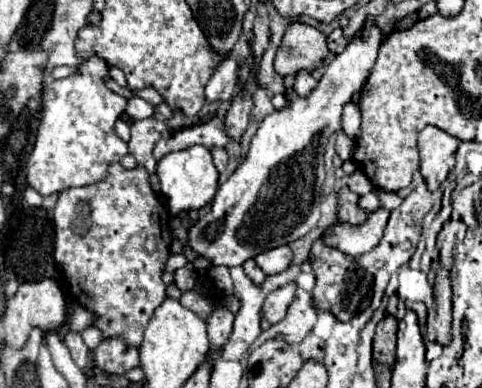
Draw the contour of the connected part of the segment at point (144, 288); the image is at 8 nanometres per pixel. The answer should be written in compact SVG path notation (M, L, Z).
M121 164L109 166L109 172L101 182L83 188L69 188L59 194L57 206L53 210L53 224L53 257L63 270L63 278L69 286L71 298L95 316L93 326L101 330L103 338L121 338L127 346L139 348L153 310L167 298L163 268L169 258L169 244L173 232L171 214L157 200L149 184L149 172L143 166L135 166L133 170L127 170Z

